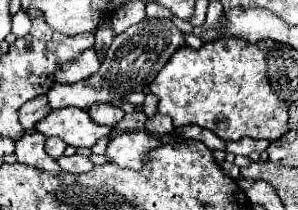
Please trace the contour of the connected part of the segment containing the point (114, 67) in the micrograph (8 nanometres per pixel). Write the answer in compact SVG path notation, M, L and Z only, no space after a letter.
M145 18L143 22L129 26L125 32L113 38L113 44L109 46L97 74L77 84L53 84L53 88L47 92L49 106L51 110L59 110L65 106L89 108L93 102L111 102L131 92L143 92L155 80L157 70L163 68L165 62L173 56L173 52L183 44L185 44L185 38L171 20Z

